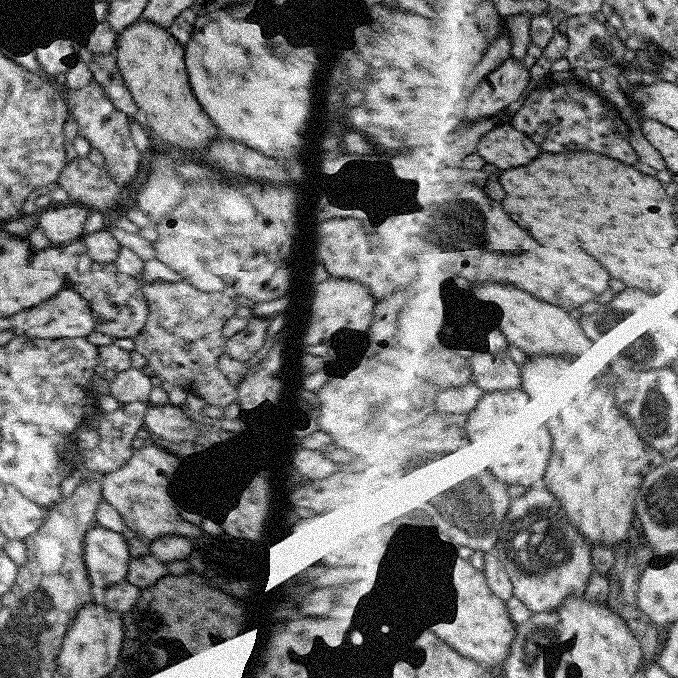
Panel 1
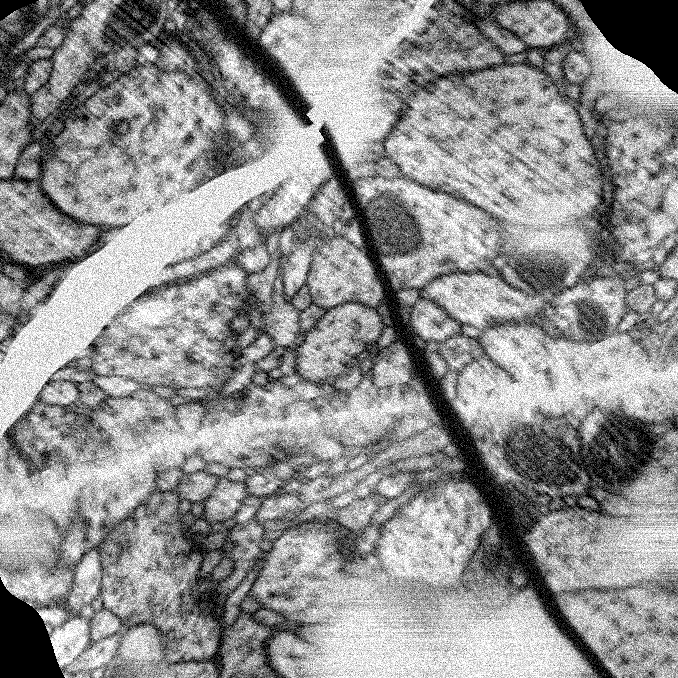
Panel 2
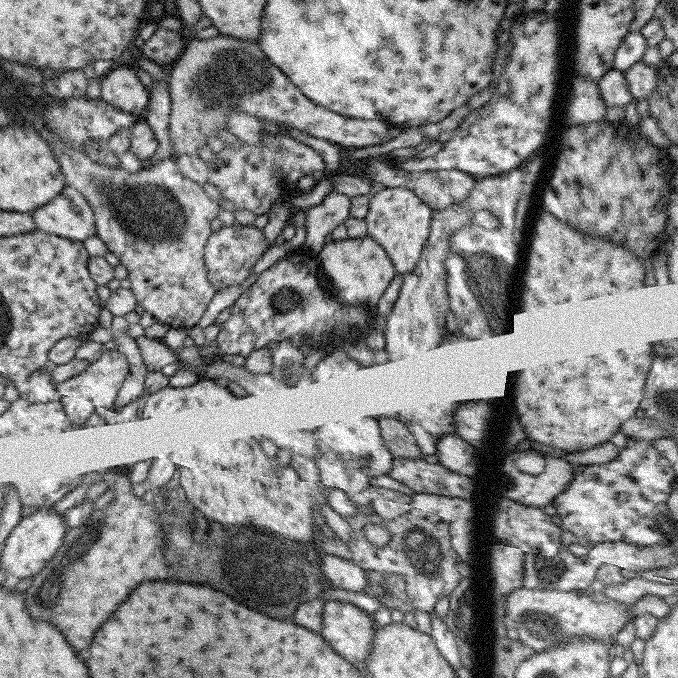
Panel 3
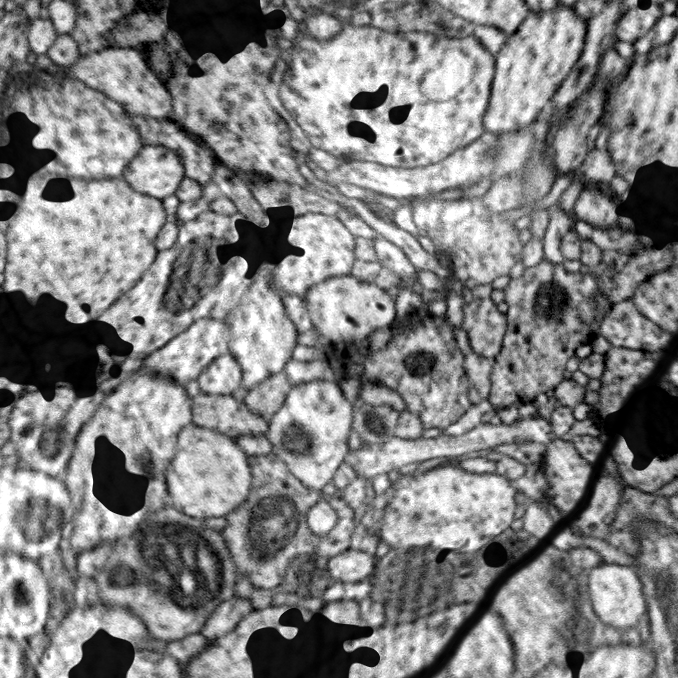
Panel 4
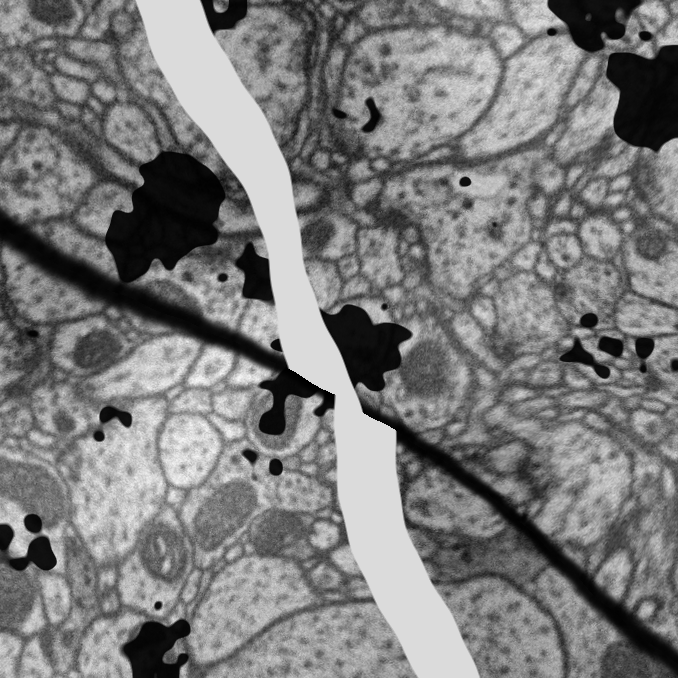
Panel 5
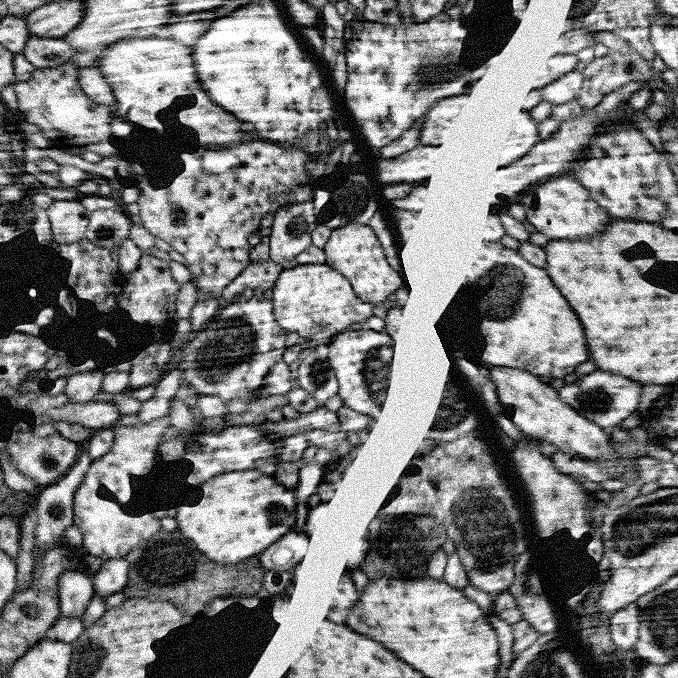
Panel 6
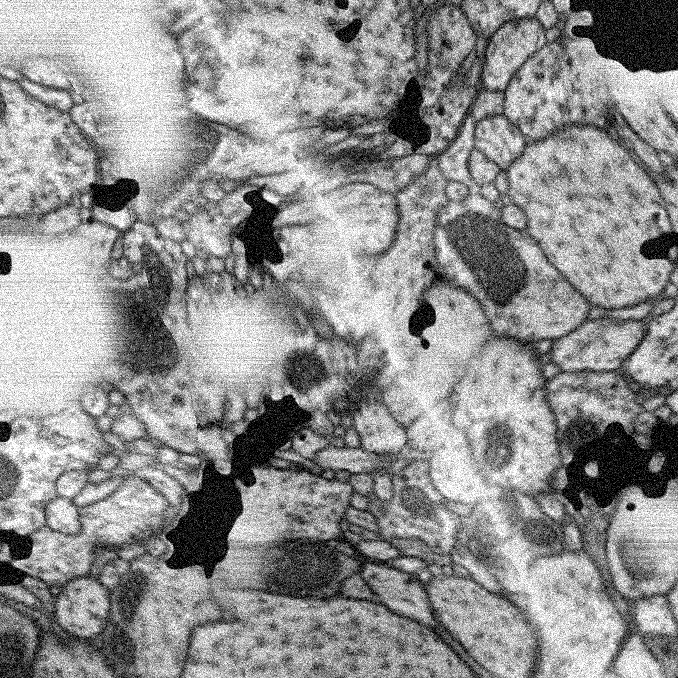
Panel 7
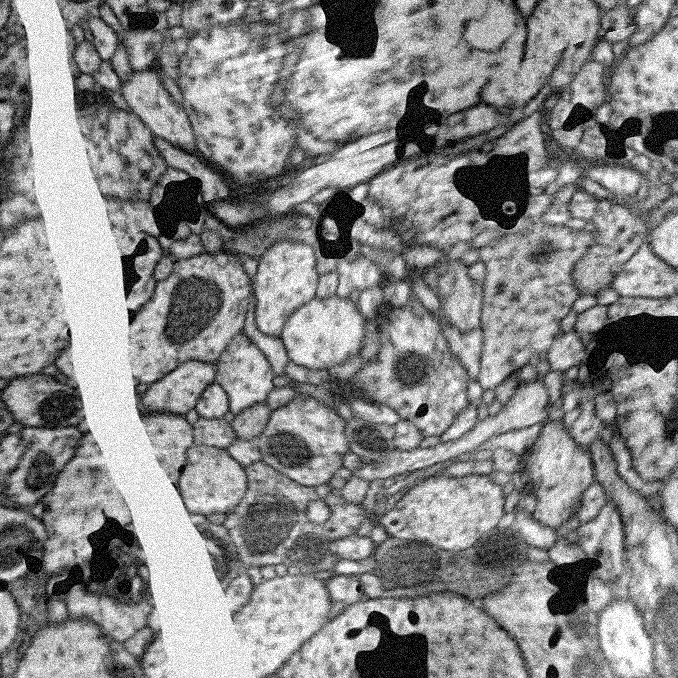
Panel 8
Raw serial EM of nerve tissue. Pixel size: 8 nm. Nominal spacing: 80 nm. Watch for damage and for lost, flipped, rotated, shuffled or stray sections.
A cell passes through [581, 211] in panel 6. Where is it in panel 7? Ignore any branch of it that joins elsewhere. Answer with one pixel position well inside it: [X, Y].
[498, 138]

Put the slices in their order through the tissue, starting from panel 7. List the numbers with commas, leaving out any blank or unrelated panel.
7, 3, 4, 8, 1, 2, 5, 6

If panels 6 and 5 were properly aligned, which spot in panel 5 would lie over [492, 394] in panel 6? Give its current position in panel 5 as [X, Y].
[192, 369]

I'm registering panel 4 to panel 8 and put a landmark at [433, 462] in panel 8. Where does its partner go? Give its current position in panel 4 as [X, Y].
[435, 456]

